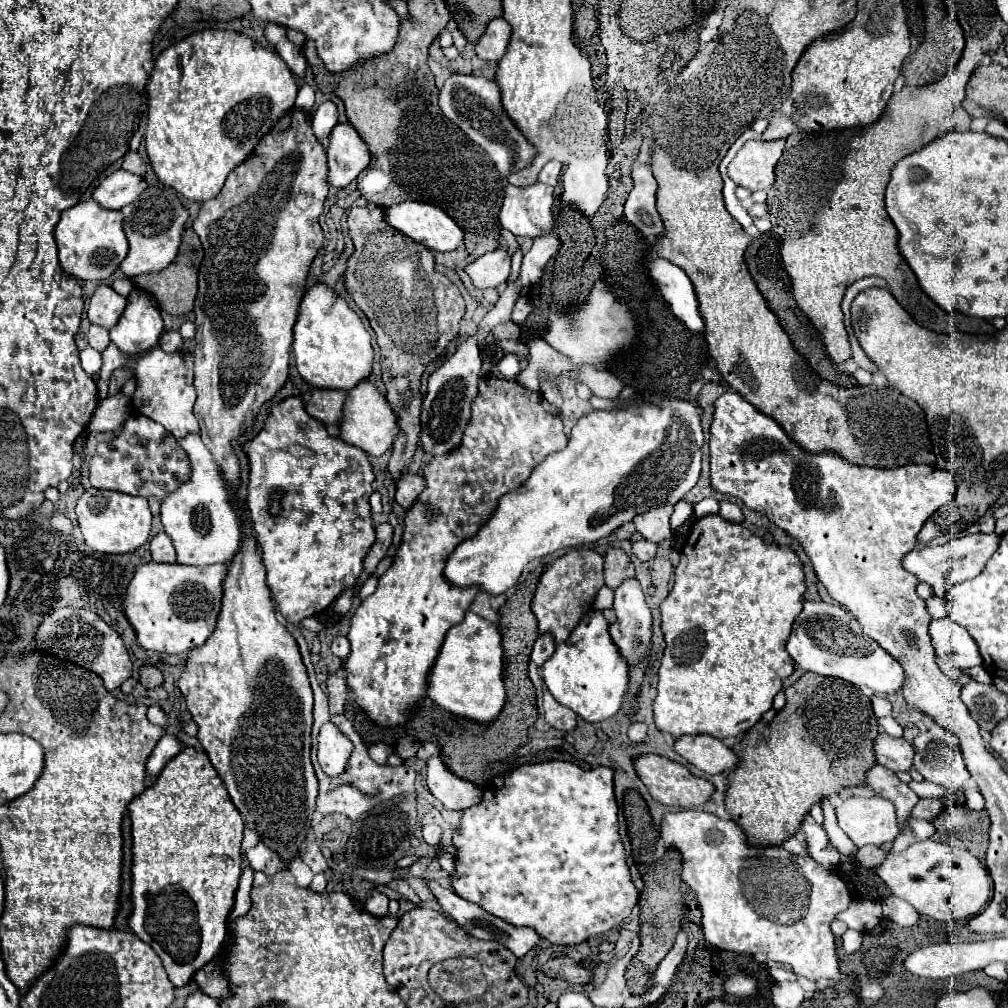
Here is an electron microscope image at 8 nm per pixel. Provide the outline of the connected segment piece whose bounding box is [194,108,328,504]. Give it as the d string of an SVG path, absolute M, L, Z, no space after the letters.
M290 108L282 120L278 120L278 124L274 124L274 128L260 140L260 144L254 148L254 152L240 164L236 166L230 176L226 178L226 184L222 188L222 192L214 198L214 200L206 200L202 202L202 210L198 214L198 218L194 220L194 232L198 234L202 248L204 248L204 260L200 266L200 274L198 274L198 298L196 298L196 306L194 306L194 314L196 314L196 350L194 350L194 388L196 388L196 404L194 404L194 416L200 422L200 438L204 442L204 446L210 450L216 466L220 468L226 486L230 490L232 496L232 504L238 502L238 488L242 484L240 480L240 462L238 456L232 450L232 440L240 438L244 432L252 430L252 424L256 420L256 414L260 412L262 404L266 404L288 380L288 366L290 366L290 346L292 346L292 326L296 322L296 314L298 314L298 306L300 300L304 296L304 288L306 288L306 276L310 270L312 260L316 258L318 250L324 244L324 232L318 224L318 218L324 210L324 202L328 196L328 166L326 166L326 152L322 142L314 136L312 132L312 118L310 114L306 114L300 108Z

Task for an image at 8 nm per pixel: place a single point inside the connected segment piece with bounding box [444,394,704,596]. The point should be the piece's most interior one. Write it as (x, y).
(618, 463)

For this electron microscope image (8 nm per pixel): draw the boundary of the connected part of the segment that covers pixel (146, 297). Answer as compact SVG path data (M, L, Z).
M134 286L128 294L126 310L110 330L110 340L126 354L142 354L158 346L162 330L158 300L146 290Z

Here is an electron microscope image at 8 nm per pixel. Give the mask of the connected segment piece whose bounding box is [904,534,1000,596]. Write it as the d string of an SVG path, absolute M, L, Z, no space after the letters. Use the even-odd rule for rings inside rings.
M970 534L970 536L954 538L942 546L920 546L904 556L904 566L920 582L930 584L936 596L946 596L954 584L976 578L984 570L986 562L998 548L998 542L1000 542L1000 536L996 540L996 534Z

